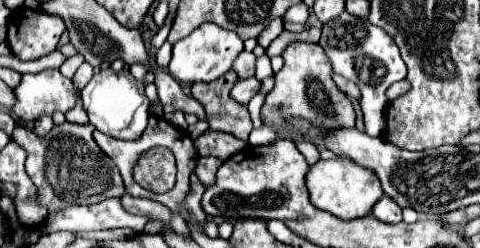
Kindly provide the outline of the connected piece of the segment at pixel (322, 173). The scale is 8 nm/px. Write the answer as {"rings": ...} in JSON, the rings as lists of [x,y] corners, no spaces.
{"rings":[[[337,155],[335,159],[329,161],[317,161],[307,173],[307,189],[311,195],[309,199],[315,207],[329,211],[341,219],[357,219],[369,215],[379,197],[383,197],[383,189],[379,187],[379,177],[373,171],[359,167],[359,163],[343,155]]]}

